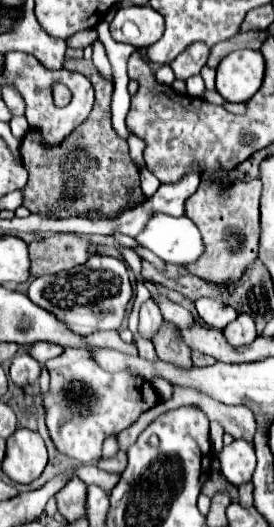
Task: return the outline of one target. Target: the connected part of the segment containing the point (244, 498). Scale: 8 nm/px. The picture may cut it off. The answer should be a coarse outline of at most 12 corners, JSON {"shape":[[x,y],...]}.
{"shape":[[252,482],[238,486],[238,504],[254,506]]}

